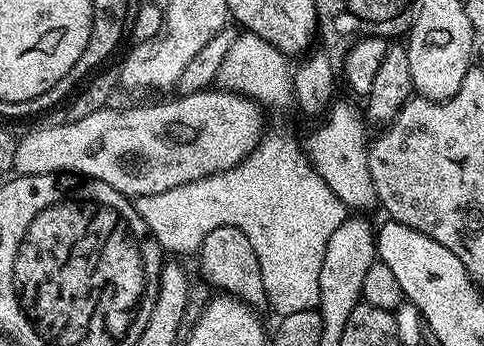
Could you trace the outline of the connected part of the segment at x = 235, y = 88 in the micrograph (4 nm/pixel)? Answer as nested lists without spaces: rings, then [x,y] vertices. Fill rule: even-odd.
[[[235,35],[231,49],[220,65],[216,80],[225,91],[239,92],[250,100],[257,100],[267,109],[282,108],[294,99],[294,77],[287,57],[280,50],[276,50],[276,46],[264,42],[264,38],[259,36]]]

